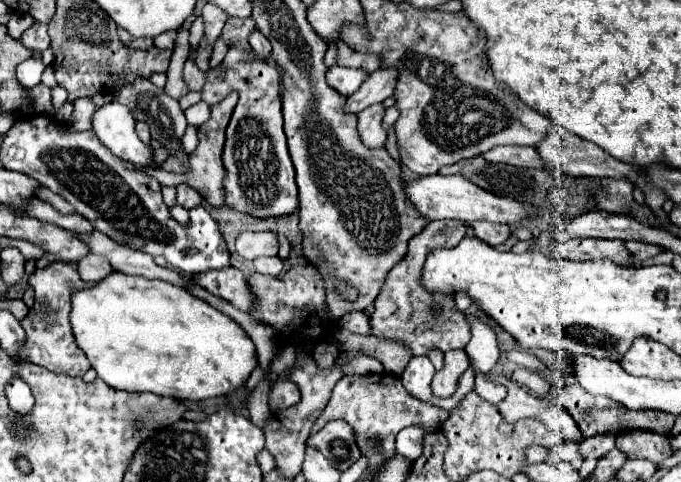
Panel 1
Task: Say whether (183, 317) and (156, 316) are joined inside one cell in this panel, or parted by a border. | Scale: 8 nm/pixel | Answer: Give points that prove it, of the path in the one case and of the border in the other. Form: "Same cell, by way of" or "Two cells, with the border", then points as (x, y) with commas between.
Same cell, by way of (169, 317)

